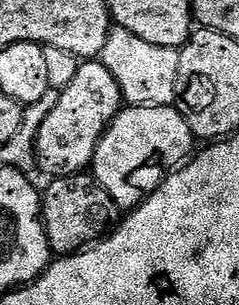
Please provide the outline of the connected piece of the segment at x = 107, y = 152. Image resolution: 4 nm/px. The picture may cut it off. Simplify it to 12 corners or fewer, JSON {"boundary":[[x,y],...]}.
{"boundary":[[129,105],[90,170],[135,208],[193,157],[175,105]]}

